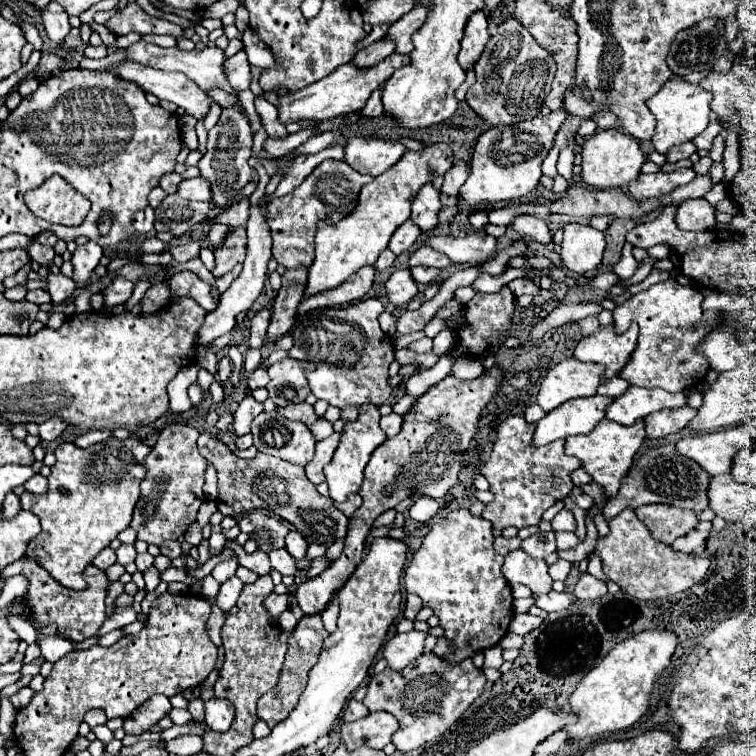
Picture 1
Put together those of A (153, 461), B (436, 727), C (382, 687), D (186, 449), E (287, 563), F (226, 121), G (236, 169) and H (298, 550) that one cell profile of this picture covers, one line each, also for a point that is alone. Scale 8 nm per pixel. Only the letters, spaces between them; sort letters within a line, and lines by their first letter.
A D
B C
E
F G
H

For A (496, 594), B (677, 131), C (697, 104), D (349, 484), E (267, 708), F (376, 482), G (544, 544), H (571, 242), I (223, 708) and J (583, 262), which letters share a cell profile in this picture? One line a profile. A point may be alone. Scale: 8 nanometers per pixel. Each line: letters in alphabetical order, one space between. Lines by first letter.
A
B C
D
E
F
G
H J
I

